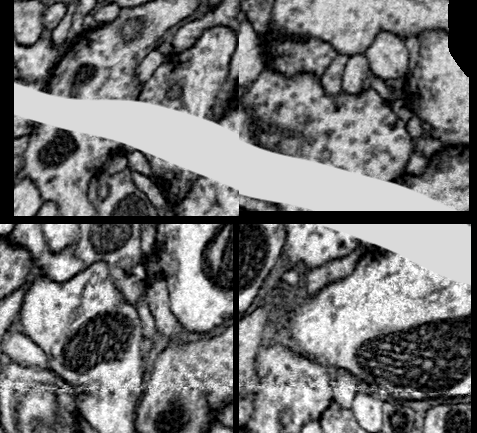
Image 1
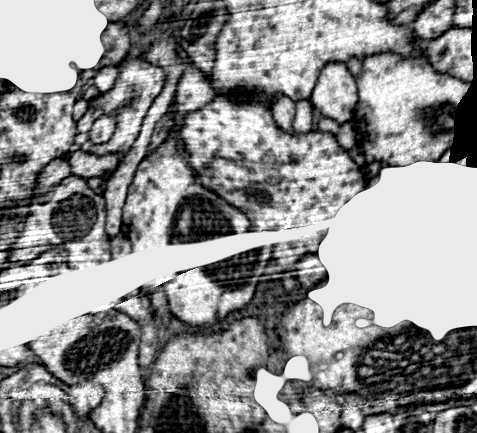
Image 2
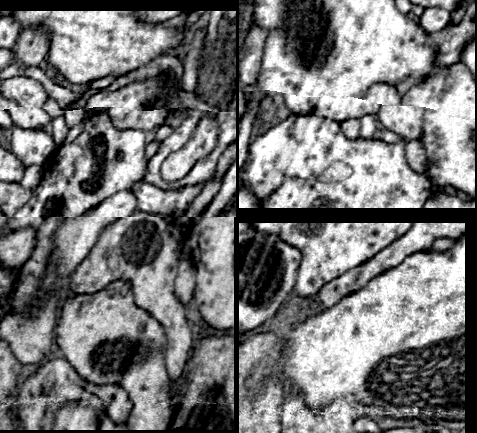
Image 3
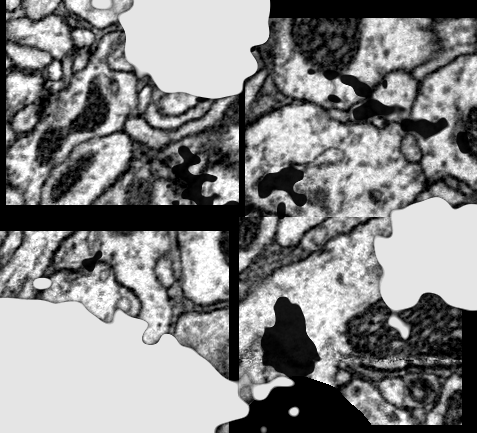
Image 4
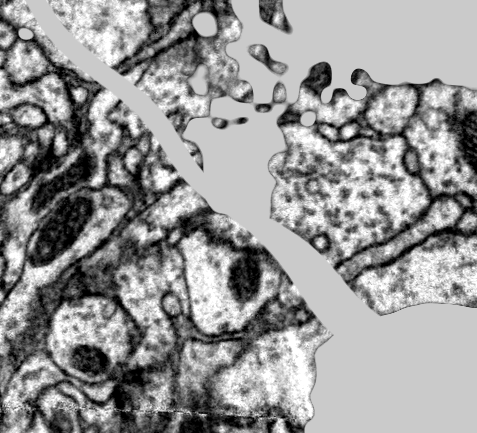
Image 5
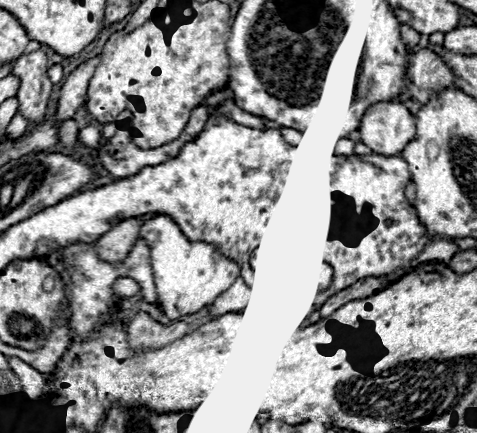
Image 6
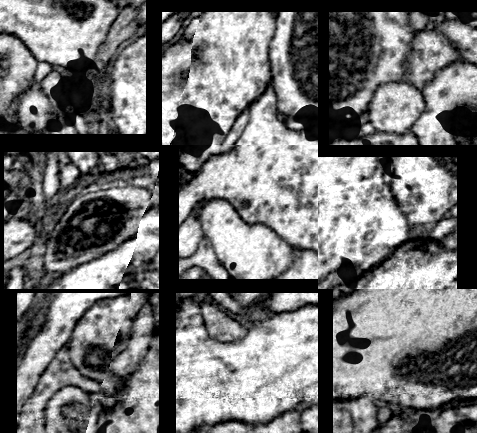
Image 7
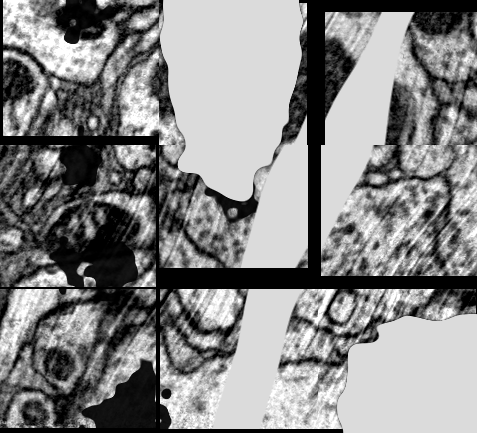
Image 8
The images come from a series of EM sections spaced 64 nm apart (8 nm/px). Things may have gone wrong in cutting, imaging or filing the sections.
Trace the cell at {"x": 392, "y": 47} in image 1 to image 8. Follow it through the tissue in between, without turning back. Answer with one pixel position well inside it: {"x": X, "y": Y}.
{"x": 426, "y": 154}

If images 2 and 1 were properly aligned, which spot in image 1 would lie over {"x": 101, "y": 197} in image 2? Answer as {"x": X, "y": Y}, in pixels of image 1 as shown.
{"x": 157, "y": 205}

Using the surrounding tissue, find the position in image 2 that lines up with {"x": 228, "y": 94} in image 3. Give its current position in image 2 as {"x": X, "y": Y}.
{"x": 179, "y": 55}

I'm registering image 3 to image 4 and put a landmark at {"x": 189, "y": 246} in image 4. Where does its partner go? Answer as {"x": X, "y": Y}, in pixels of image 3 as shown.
{"x": 208, "y": 268}

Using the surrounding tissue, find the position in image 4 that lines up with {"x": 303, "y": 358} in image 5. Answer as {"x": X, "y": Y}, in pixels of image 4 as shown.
{"x": 300, "y": 297}

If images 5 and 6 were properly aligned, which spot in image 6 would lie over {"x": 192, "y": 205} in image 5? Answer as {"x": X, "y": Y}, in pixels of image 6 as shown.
{"x": 163, "y": 191}

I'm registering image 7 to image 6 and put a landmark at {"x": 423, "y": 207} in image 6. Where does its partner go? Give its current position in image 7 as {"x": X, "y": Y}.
{"x": 400, "y": 184}

